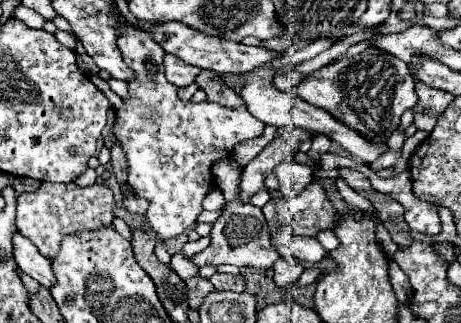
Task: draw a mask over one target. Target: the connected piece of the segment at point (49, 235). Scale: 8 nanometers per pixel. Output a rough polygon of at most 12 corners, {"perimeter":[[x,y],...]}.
{"perimeter":[[43,182],[17,196],[17,228],[45,258],[65,236],[111,228],[105,182]]}

